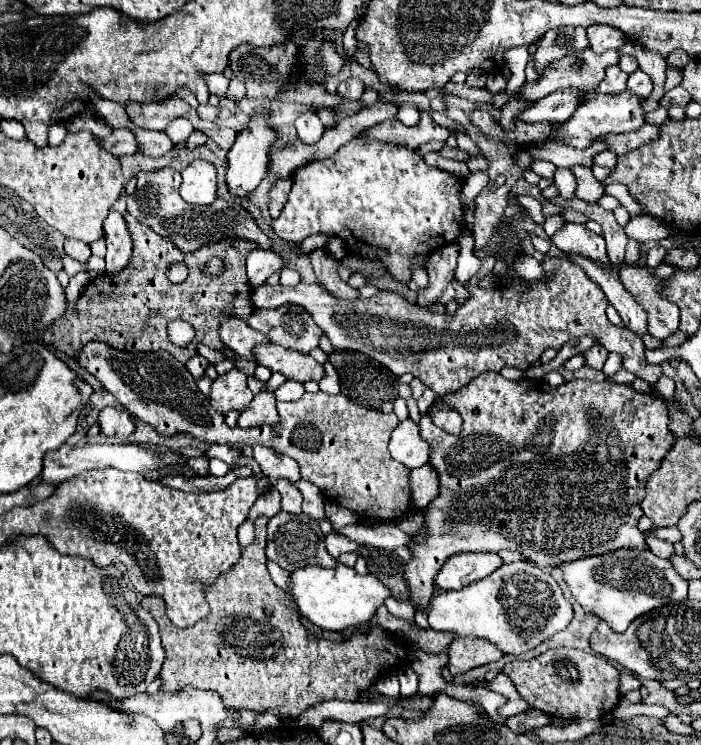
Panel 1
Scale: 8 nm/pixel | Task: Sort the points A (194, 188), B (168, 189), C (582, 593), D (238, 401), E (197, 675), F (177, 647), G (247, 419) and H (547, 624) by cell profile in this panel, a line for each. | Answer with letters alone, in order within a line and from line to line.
A
B
C
D
E F
G
H

